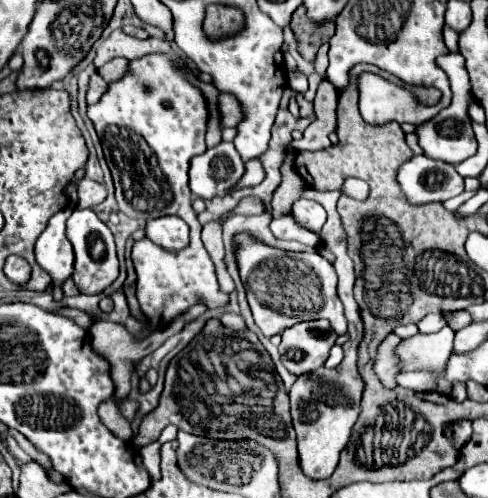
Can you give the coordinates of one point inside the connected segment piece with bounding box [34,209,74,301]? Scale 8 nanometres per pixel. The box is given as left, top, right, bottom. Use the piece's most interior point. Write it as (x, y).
(52, 250)

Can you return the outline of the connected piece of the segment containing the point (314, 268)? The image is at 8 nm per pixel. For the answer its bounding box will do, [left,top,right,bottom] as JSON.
[234,233,348,337]

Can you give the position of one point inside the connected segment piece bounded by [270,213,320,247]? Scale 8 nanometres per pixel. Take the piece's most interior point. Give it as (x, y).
(285, 227)

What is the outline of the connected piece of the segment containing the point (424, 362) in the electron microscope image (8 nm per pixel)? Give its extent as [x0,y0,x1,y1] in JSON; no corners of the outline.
[398,325,454,371]

